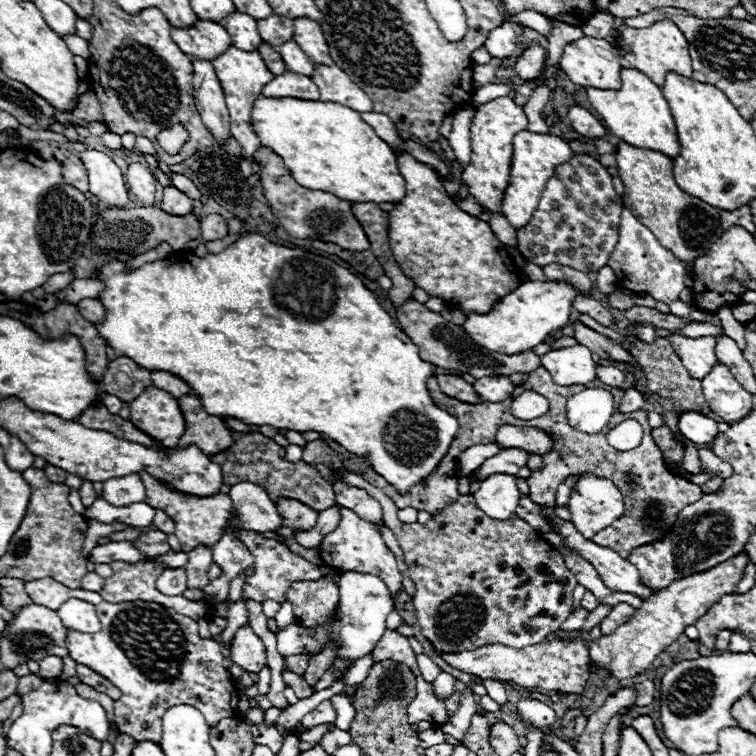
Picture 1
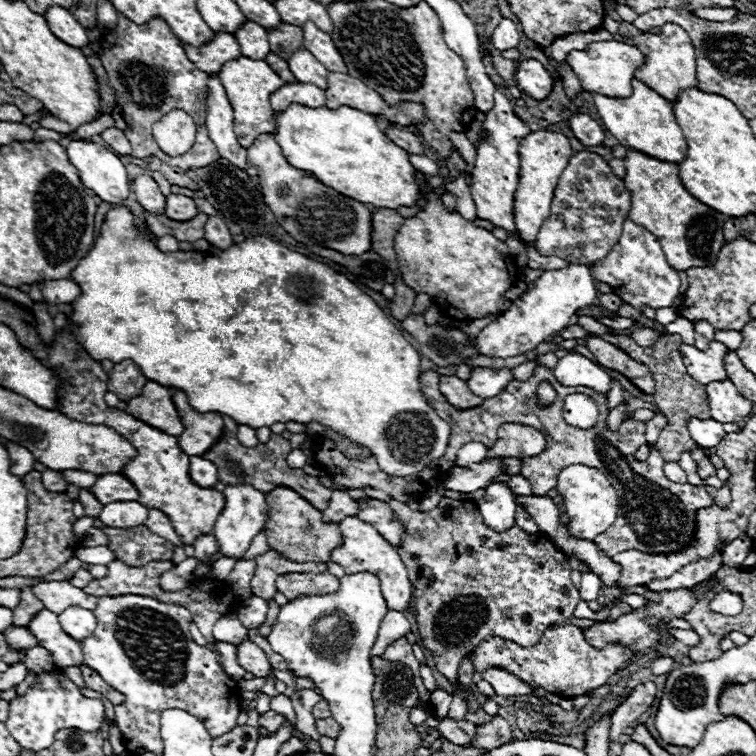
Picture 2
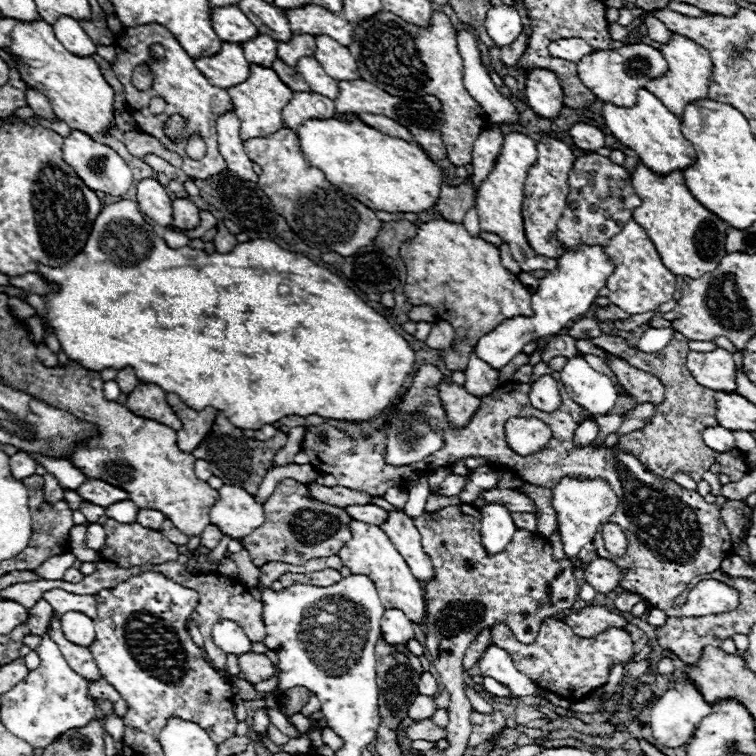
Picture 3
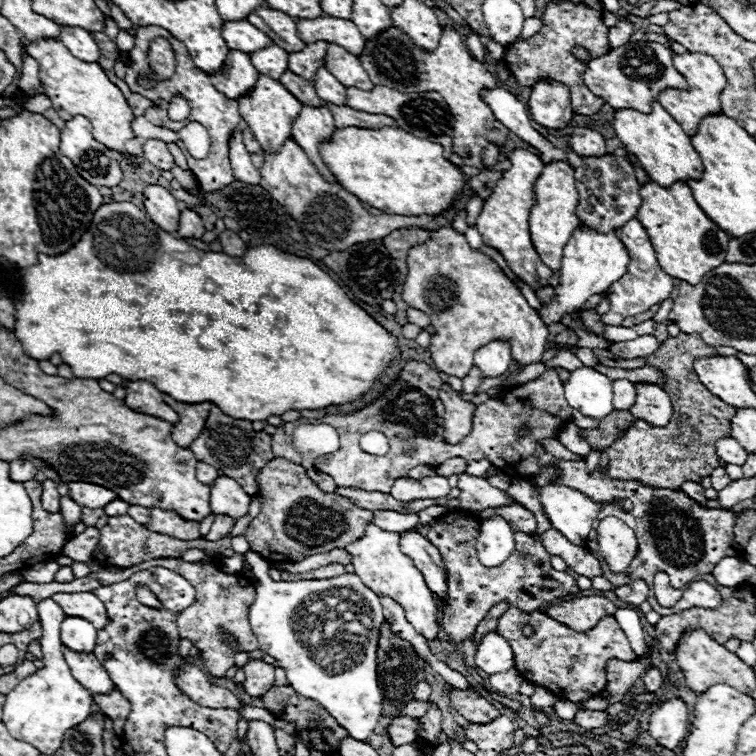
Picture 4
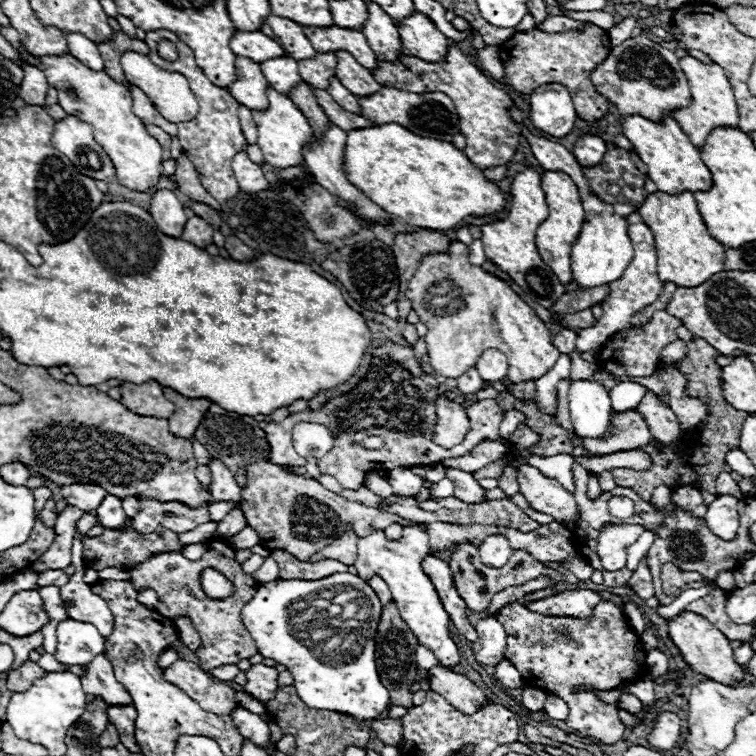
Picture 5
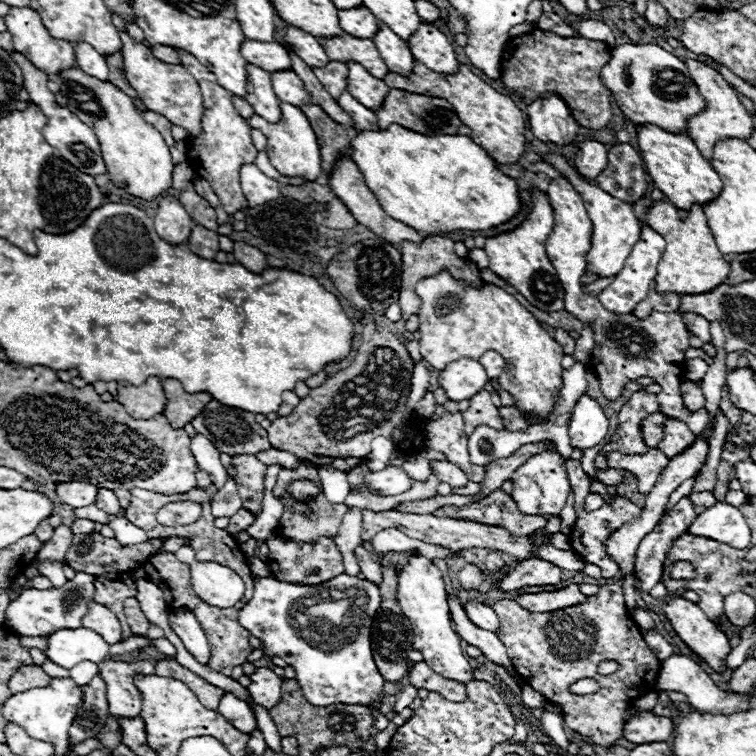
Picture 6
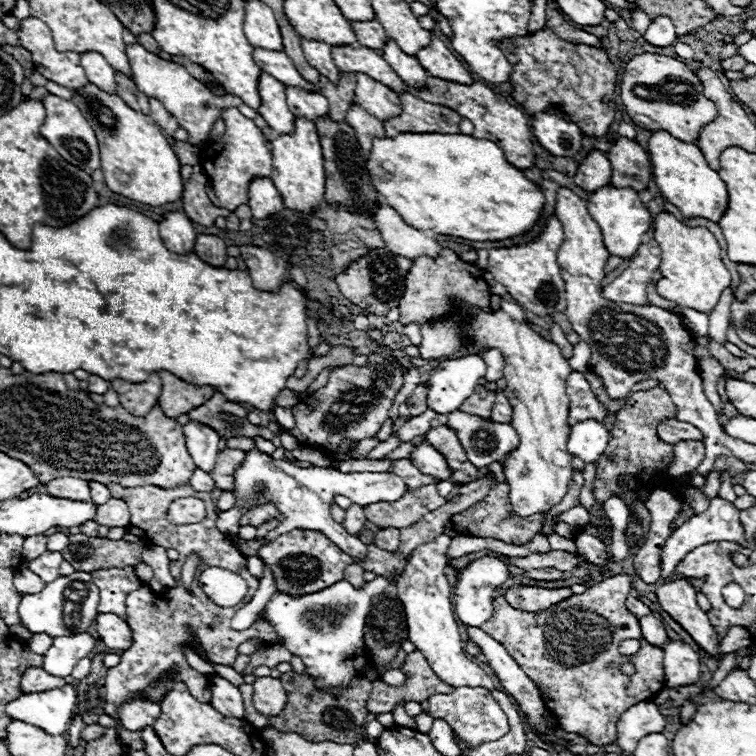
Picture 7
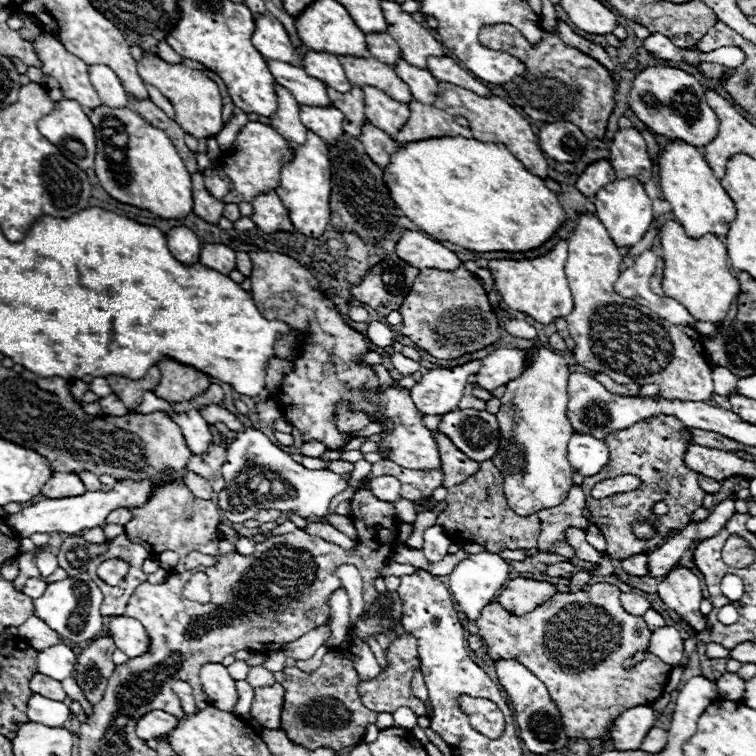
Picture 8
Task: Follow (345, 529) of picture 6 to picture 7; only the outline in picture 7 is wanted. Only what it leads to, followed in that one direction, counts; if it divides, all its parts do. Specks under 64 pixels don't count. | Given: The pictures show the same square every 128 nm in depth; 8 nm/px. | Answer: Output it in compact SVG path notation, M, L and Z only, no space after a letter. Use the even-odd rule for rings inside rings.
M352 504L348 510L346 510L346 520L342 522L346 532L350 536L360 536L360 530L364 528L364 522L366 522L366 516L362 512L362 506L358 504ZM358 562L348 564L348 566L346 566L346 570L344 570L344 578L346 578L352 586L356 586L356 588L360 588L360 586L364 584L362 574L364 574L364 568L362 568Z

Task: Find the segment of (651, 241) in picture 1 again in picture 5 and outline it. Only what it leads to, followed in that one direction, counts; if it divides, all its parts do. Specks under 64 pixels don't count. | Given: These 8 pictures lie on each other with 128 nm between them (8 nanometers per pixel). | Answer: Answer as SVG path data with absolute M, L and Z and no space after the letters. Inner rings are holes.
M644 222L638 224L630 224L628 226L628 236L632 236L632 246L634 246L634 258L628 264L624 276L620 280L614 280L610 284L610 292L608 296L602 300L602 308L604 314L598 320L598 324L590 330L584 330L578 340L576 340L576 350L586 352L586 350L600 350L602 344L608 340L610 334L614 334L616 330L624 330L630 326L630 316L634 316L638 310L650 306L662 292L664 282L658 278L656 274L656 246L654 246L654 236L650 232L650 228Z

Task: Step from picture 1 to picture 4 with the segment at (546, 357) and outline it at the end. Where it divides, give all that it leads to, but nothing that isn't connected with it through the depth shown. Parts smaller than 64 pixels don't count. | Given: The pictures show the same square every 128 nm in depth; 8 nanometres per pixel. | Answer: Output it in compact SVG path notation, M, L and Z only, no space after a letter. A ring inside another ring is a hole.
M582 366L570 372L568 382L564 384L566 400L574 410L580 410L590 418L606 418L612 406L612 380L596 372L590 366Z

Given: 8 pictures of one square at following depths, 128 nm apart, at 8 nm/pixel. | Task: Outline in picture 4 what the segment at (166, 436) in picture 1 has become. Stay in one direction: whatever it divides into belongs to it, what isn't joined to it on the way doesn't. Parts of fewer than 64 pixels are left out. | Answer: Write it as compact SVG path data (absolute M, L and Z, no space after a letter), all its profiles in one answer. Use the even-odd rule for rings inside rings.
M136 380L136 382L126 382L126 398L124 404L132 408L134 412L140 414L150 414L156 418L162 418L170 424L176 424L178 414L162 400L162 392L146 382L146 380Z

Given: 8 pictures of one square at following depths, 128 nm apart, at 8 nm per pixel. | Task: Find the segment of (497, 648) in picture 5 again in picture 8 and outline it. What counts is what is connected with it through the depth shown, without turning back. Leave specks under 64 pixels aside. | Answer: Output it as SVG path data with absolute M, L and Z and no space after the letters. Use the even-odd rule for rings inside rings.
M480 552L480 554L470 554L470 558L462 560L454 568L454 572L448 576L450 580L448 586L460 612L464 612L470 620L478 620L484 606L494 602L494 596L498 594L498 590L508 582L508 576L510 572L508 572L506 560L502 560L498 554L492 554L492 552Z

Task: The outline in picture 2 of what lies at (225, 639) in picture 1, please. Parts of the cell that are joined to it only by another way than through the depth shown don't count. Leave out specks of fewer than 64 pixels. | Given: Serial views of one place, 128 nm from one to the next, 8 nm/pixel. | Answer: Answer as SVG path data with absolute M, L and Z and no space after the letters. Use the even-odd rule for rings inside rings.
M216 642L216 652L222 656L220 658L220 664L224 666L224 670L228 672L228 676L232 676L234 680L240 680L244 678L244 670L240 668L237 660L237 647L233 644L228 644L228 642Z

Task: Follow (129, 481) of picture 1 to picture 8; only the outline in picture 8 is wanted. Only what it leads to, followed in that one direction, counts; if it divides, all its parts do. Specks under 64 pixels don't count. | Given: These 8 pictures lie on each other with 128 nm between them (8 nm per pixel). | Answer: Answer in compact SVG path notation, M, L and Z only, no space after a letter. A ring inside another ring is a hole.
M56 472L50 476L48 484L42 488L44 498L58 498L58 496L82 496L86 492L86 486L80 482L76 474L64 474Z

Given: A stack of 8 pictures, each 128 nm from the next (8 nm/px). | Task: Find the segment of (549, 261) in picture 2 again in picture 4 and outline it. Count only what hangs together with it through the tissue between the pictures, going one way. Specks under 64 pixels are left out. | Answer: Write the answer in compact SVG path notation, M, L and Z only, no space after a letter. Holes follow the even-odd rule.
M526 148L512 150L508 154L508 160L512 162L512 166L510 166L510 170L502 172L502 178L492 188L492 192L486 198L482 212L476 220L476 226L482 234L482 240L488 246L494 246L504 256L504 260L508 262L512 272L516 276L520 276L526 284L530 284L532 290L536 290L540 286L548 286L548 278L554 274L554 270L548 268L536 254L536 250L532 246L532 238L530 238L530 228L528 228L530 226L528 212L530 212L530 206L534 204L532 184L540 176L544 164L542 164L540 156L528 152Z

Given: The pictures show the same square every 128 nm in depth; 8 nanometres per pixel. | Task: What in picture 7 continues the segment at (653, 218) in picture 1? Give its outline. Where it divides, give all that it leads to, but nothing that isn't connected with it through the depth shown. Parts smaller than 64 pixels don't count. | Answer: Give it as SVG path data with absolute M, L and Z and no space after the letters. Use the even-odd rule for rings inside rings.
M660 212L654 218L652 228L654 228L654 238L662 248L660 280L656 282L658 294L684 308L694 308L698 312L710 314L722 290L730 286L730 278L732 278L720 260L720 246L714 234L702 226L686 228L670 212Z

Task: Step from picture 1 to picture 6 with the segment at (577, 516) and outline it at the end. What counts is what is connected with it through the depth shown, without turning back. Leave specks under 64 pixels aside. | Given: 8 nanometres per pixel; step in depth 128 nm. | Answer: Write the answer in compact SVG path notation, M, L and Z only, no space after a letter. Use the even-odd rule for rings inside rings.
M542 452L542 454L528 458L528 462L524 462L520 468L514 470L510 480L514 484L512 498L524 514L540 514L540 516L558 514L564 508L568 492L570 492L566 466L560 460L558 452Z

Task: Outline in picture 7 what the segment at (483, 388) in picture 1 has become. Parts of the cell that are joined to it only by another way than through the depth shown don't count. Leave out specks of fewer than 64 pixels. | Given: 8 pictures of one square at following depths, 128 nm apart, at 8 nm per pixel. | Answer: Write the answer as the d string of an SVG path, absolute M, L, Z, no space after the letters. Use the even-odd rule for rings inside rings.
M478 354L440 362L426 384L428 408L434 408L440 414L458 410L460 404L476 390L484 372L484 360Z

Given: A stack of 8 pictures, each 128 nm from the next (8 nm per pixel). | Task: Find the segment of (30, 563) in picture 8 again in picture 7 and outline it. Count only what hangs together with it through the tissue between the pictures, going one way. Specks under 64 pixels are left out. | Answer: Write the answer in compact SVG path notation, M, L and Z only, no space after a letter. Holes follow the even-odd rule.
M44 534L26 538L26 542L24 542L24 564L22 564L22 568L28 568L28 562L30 560L34 560L40 554L46 552L46 542L48 542L48 536L44 536Z

